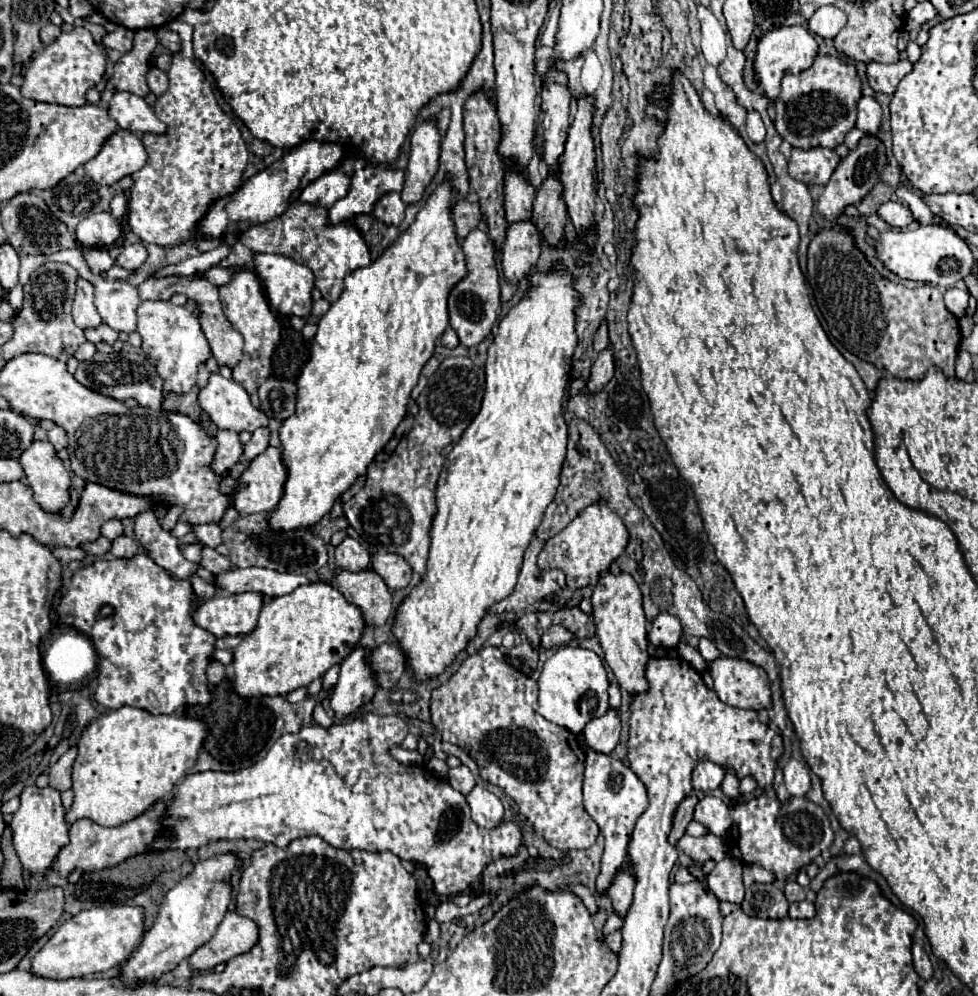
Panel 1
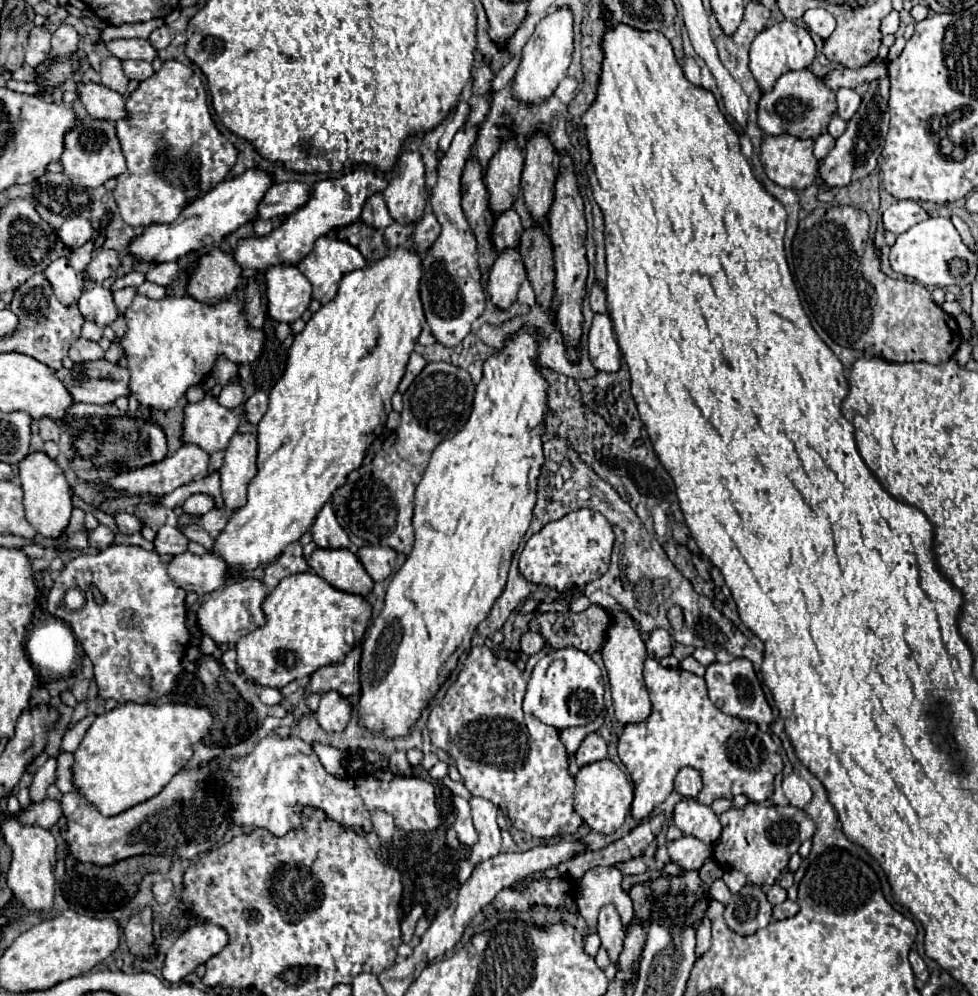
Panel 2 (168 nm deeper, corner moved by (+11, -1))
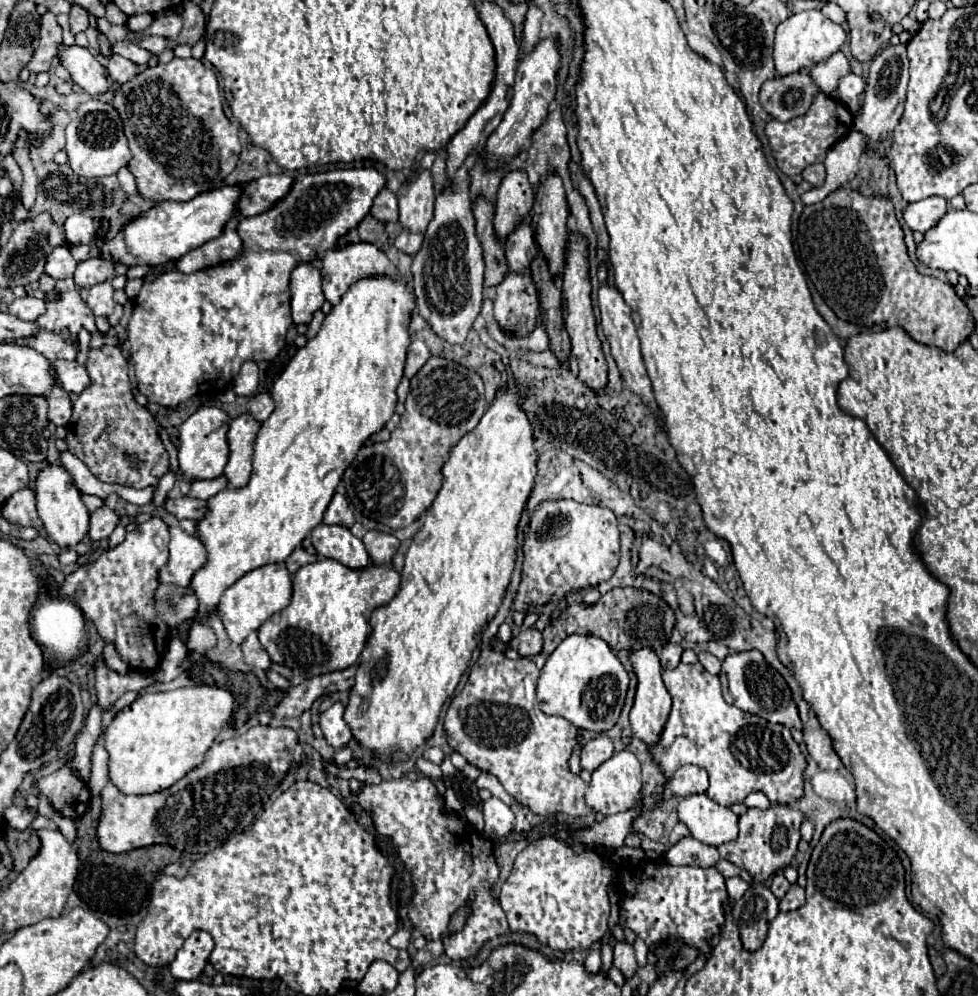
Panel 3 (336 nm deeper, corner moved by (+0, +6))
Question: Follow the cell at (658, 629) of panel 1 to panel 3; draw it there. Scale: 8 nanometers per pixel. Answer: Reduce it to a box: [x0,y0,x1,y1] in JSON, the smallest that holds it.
[661,644,683,670]

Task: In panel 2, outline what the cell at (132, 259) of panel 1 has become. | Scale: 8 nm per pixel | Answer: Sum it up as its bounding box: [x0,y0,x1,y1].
[86,249,120,283]

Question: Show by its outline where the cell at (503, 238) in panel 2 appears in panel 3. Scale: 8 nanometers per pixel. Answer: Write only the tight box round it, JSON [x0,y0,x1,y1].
[505,222,537,272]

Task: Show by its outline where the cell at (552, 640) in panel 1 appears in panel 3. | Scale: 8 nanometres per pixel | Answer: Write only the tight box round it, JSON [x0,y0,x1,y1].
[509,628,543,656]

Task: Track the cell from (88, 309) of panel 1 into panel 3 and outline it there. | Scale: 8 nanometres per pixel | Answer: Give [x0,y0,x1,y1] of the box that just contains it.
[45,246,75,280]

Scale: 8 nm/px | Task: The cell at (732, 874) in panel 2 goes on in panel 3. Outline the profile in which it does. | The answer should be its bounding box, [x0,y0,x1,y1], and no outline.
[715,860,751,882]

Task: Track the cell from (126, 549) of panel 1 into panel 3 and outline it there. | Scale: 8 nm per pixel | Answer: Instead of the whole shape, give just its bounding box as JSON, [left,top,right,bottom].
[89,504,119,542]

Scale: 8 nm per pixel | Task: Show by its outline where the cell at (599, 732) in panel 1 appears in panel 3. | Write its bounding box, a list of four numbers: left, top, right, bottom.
[581,734,613,770]

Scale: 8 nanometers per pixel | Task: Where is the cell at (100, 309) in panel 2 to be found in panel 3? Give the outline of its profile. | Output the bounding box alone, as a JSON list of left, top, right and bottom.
[87,282,113,316]

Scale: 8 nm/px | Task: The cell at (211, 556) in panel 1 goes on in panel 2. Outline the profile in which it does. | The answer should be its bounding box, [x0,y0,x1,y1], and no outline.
[154,525,188,555]

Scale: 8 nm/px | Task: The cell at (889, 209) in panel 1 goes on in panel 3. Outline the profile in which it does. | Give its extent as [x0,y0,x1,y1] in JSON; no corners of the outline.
[903,196,947,232]

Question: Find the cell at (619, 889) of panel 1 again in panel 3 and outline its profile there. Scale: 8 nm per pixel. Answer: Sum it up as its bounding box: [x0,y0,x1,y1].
[613,942,637,980]

